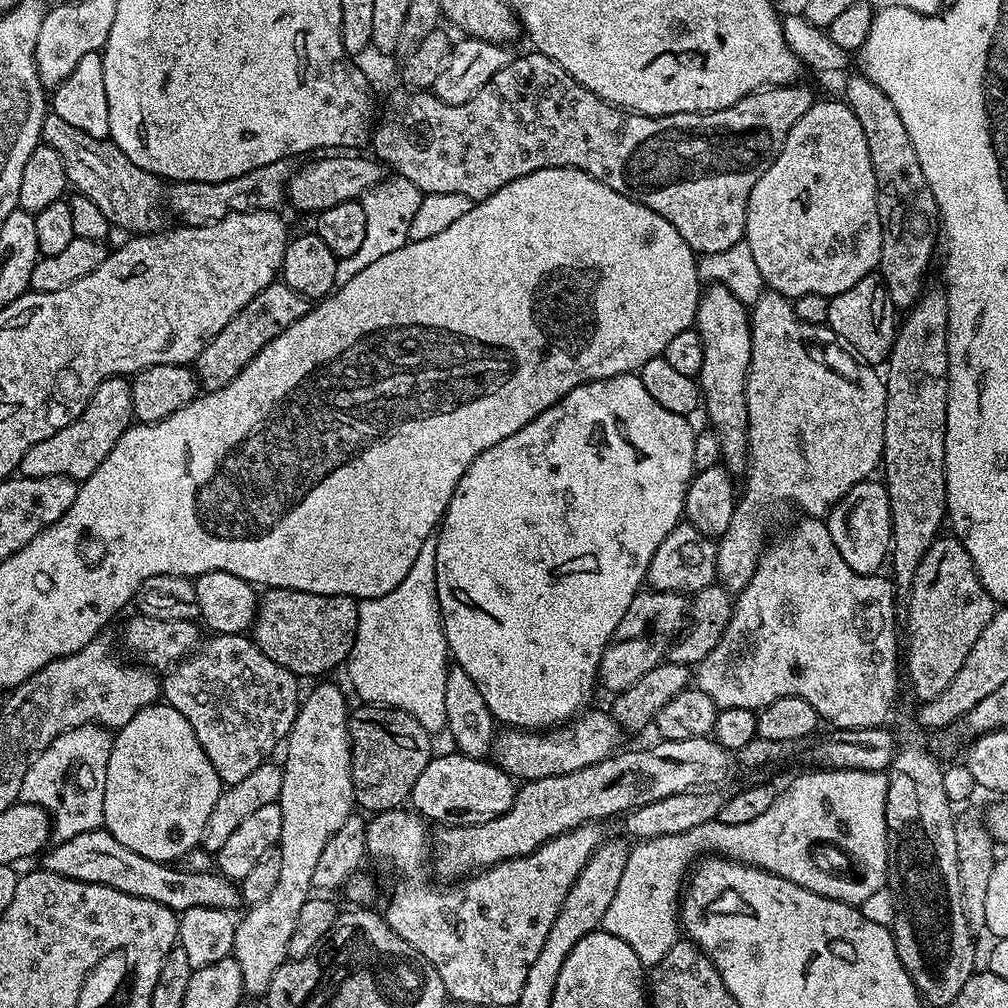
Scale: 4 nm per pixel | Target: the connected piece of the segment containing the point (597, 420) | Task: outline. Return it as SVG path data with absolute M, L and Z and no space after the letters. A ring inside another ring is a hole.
M636 372L618 374L601 380L591 380L574 390L570 390L570 394L566 394L554 406L550 406L550 410L542 410L542 414L538 414L538 418L534 418L534 422L526 422L526 426L522 426L522 430L518 430L518 434L510 434L510 438L502 438L502 442L490 446L490 450L482 450L482 454L478 454L478 458L474 458L474 462L470 462L466 474L462 474L454 494L448 500L448 509L444 511L444 519L440 521L439 529L435 533L436 585L438 586L440 617L444 623L444 633L451 659L456 666L466 671L477 684L478 690L481 691L482 698L485 699L486 706L492 711L492 716L496 722L509 728L521 730L551 730L571 721L587 705L584 703L591 698L592 687L595 689L598 684L602 654L608 643L612 641L614 630L618 630L618 622L622 622L622 614L626 614L626 610L630 610L630 602L634 602L636 593L641 591L648 575L650 558L654 558L654 550L658 550L658 546L662 546L666 534L670 534L677 524L681 523L684 515L684 499L688 493L688 483L692 481L694 475L692 463L694 462L694 442L696 441L696 432L688 423L690 423L689 417L670 414L670 410L658 406L658 402L654 402L654 398L650 398L646 386L642 386L640 377Z

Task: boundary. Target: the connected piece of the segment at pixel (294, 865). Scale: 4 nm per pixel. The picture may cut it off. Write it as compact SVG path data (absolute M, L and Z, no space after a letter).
M320 684L312 693L305 695L300 702L300 711L288 732L286 748L288 753L282 759L284 777L280 791L279 805L282 810L282 830L280 831L280 857L282 858L282 874L278 874L278 882L274 890L270 890L262 902L251 905L248 913L239 917L234 934L233 953L242 970L242 982L245 993L249 997L263 997L268 991L274 974L289 959L288 947L290 934L294 934L294 926L298 926L298 913L302 906L313 895L312 879L314 866L318 866L318 858L326 847L326 842L346 822L346 818L354 812L354 793L352 790L352 747L348 741L348 718L350 707L344 701L344 692L336 684Z

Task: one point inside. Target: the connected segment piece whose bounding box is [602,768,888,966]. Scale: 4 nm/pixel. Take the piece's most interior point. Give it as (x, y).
(817, 812)

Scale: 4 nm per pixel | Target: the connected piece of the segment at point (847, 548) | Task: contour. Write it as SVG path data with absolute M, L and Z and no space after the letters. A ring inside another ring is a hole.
M869 478L858 482L854 485L846 495L840 499L833 508L828 509L826 513L826 523L830 530L830 538L834 538L834 546L838 546L838 554L842 554L842 558L846 561L846 566L850 566L850 570L854 570L863 576L875 576L881 571L880 567L885 567L886 561L889 559L892 550L892 511L890 510L890 498L888 497L888 489L884 487L879 479Z

